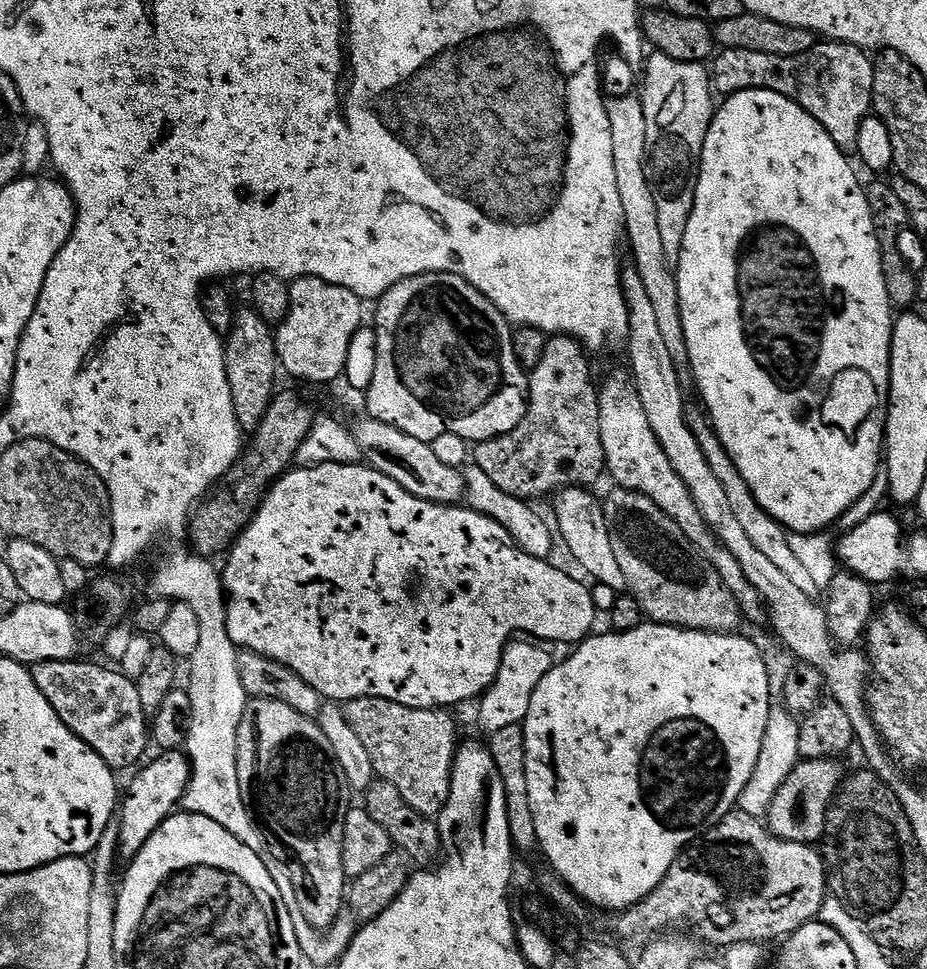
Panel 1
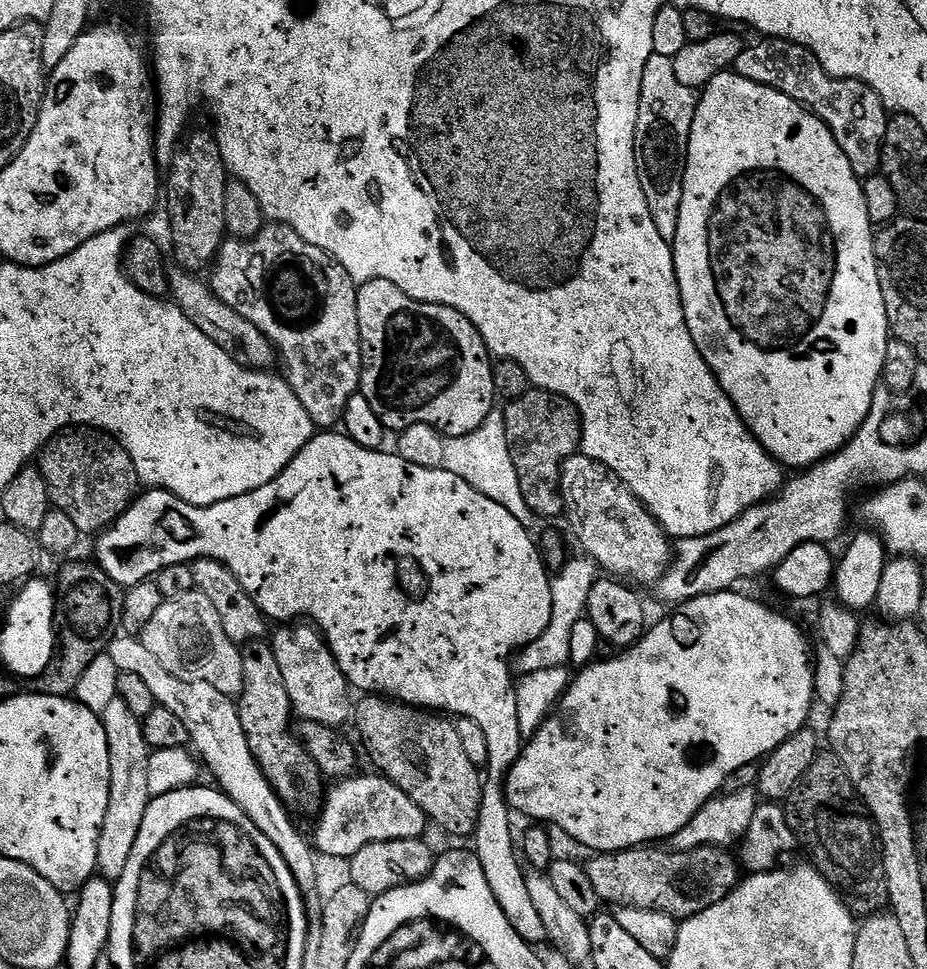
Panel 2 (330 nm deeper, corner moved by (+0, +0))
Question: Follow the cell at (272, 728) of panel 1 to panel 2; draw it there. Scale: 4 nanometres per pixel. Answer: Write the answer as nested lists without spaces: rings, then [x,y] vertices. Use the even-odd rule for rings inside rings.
[[[267,639],[252,640],[243,645],[242,672],[244,690],[238,697],[242,730],[246,730],[246,742],[250,742],[250,750],[264,777],[293,813],[319,813],[326,795],[326,777],[294,731],[290,694],[286,694],[286,682],[282,679],[278,658],[274,658],[274,650]]]

